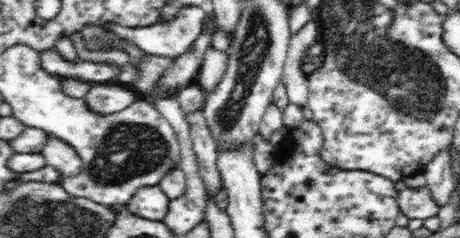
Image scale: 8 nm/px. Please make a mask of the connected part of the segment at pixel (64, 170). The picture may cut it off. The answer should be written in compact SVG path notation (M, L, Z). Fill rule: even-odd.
M47 133L47 136L46 146L42 148L40 153L46 159L46 165L60 172L62 179L72 178L72 176L80 174L82 160L73 150L73 147L54 138L50 133Z

